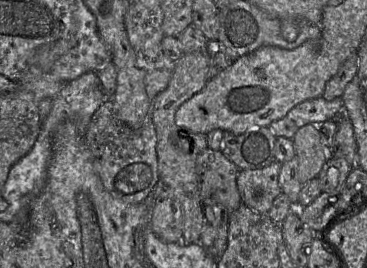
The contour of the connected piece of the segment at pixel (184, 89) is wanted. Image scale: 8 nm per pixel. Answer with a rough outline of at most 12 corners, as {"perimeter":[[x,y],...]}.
{"perimeter":[[212,50],[183,54],[152,100],[159,177],[199,242],[204,205],[196,160],[205,134],[179,128],[177,109],[208,82]]}

